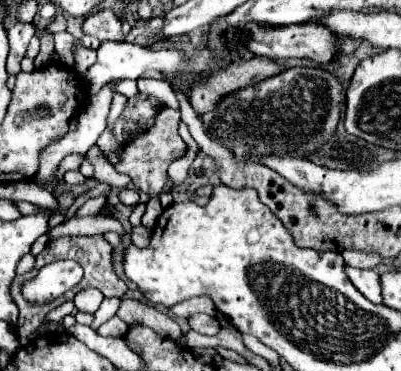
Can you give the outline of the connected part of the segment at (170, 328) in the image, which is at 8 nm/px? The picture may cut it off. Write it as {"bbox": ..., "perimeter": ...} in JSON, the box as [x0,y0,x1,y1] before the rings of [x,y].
{"bbox":[117,298,181,338],"perimeter":[[[123,298],[121,306],[117,310],[117,316],[127,324],[127,326],[135,326],[137,324],[149,326],[153,328],[157,334],[165,336],[165,338],[179,338],[181,336],[181,328],[179,324],[169,318],[167,314],[159,312],[157,308],[153,308],[151,304],[144,303],[131,298]]]}

